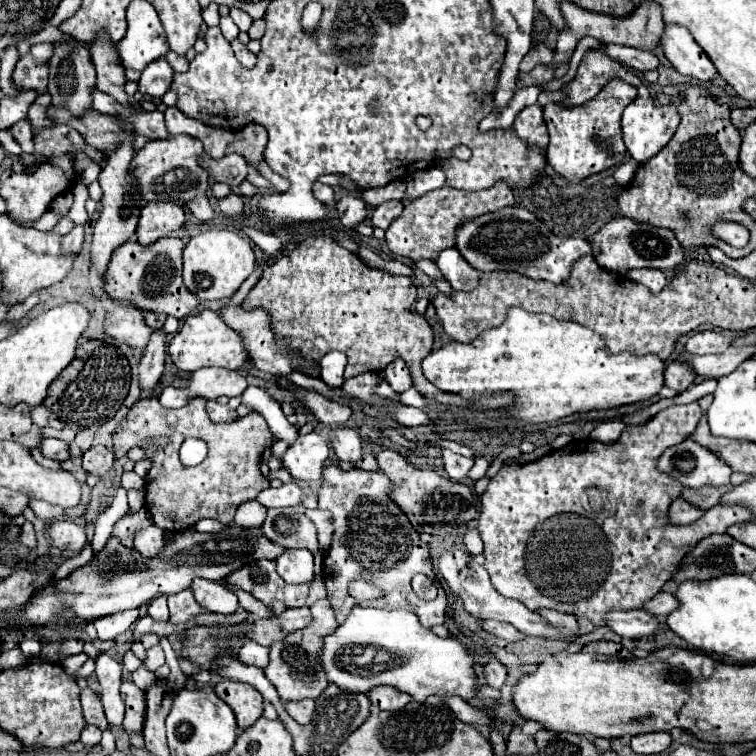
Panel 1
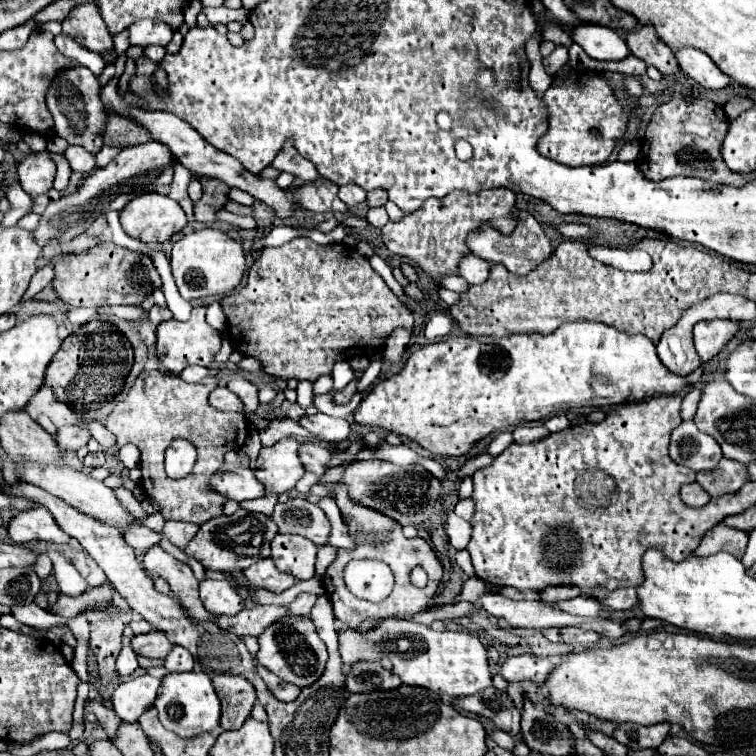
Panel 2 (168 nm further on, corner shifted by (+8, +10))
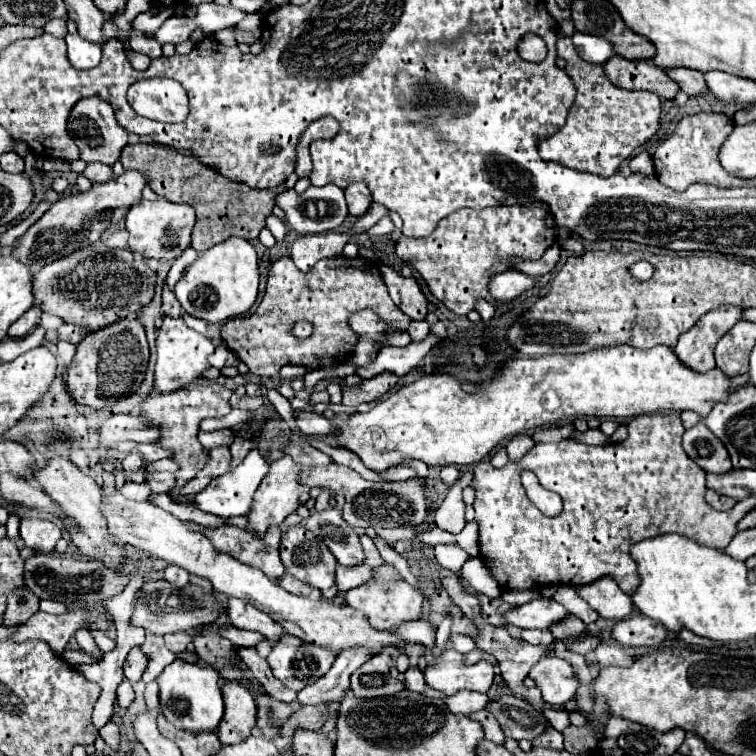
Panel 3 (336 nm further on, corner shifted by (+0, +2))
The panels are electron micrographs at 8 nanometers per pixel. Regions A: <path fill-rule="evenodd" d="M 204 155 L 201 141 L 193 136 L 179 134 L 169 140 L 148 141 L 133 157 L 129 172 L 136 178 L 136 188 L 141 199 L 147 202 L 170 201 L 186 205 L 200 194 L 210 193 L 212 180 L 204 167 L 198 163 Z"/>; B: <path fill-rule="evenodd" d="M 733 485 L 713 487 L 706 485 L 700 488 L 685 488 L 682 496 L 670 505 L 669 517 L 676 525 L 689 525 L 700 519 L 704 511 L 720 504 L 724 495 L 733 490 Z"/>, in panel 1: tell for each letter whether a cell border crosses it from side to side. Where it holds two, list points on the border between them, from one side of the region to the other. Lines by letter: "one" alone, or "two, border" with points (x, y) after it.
A: one
B: two, border (681, 498), (695, 504), (703, 512)

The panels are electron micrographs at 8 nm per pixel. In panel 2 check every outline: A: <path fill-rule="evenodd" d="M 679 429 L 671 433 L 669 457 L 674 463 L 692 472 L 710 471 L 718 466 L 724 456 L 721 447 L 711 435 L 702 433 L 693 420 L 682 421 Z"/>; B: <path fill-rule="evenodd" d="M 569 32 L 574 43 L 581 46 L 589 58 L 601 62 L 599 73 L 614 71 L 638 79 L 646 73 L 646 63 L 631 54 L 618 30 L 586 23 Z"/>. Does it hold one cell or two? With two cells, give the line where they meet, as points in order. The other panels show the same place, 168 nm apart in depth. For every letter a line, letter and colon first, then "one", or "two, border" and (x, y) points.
A: one
B: two, border (631, 54), (622, 60), (601, 62)

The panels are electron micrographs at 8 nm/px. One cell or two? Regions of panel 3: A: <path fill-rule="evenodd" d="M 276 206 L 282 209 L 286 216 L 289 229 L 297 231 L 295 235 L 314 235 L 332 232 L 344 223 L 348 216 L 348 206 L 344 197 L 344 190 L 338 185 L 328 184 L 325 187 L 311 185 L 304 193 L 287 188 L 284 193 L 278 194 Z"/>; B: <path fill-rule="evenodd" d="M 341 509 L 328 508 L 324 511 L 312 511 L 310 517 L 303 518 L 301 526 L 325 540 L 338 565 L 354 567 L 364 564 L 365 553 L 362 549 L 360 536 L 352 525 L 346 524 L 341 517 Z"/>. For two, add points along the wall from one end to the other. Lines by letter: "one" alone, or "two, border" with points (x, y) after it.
A: one
B: one

